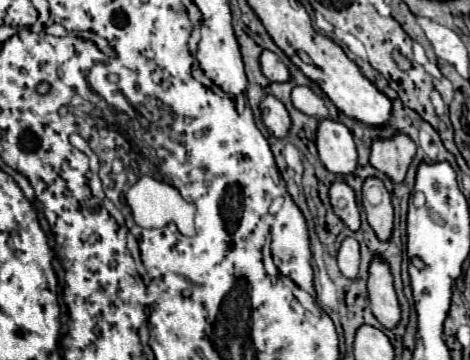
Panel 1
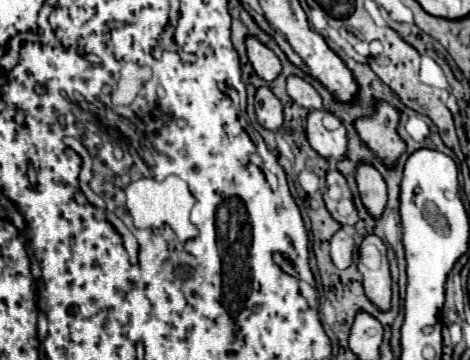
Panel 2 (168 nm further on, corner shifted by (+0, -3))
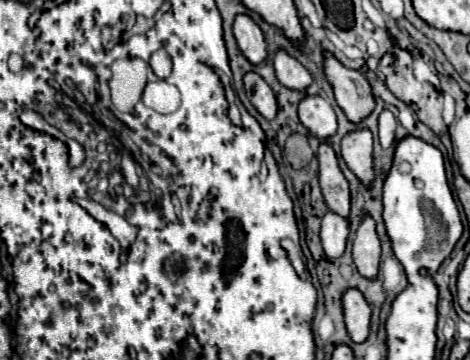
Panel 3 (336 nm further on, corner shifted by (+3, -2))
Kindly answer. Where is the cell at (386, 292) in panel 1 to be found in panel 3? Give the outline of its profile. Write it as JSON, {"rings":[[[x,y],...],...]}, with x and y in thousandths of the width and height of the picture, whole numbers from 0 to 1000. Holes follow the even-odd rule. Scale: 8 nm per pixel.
{"rings":[[[787,600],[770,606],[770,622],[753,656],[749,678],[749,711],[762,756],[783,772],[804,772],[804,733],[809,733],[809,667],[800,656],[796,611]]]}

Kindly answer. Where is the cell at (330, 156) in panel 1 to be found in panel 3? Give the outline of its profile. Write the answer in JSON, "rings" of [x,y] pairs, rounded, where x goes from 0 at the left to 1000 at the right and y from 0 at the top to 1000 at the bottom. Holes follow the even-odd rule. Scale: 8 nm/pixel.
{"rings":[[[651,267],[634,294],[634,322],[655,367],[689,394],[715,372],[715,317],[685,267]]]}

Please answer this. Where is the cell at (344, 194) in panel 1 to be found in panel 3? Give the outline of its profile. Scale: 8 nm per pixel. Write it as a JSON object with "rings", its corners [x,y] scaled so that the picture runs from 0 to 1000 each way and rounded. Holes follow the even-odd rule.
{"rings":[[[681,400],[677,411],[677,450],[681,450],[681,522],[694,556],[694,572],[740,611],[745,600],[745,522],[740,500],[719,467],[719,444],[711,417],[698,400]]]}

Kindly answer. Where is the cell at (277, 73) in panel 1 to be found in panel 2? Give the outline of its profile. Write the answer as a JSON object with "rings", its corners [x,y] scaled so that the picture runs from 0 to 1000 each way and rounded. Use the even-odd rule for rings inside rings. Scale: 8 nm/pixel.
{"rings":[[[534,97],[521,108],[521,125],[526,125],[526,158],[543,203],[568,231],[581,225],[598,203],[598,169],[589,164],[589,153],[572,131],[564,131],[547,103]]]}

